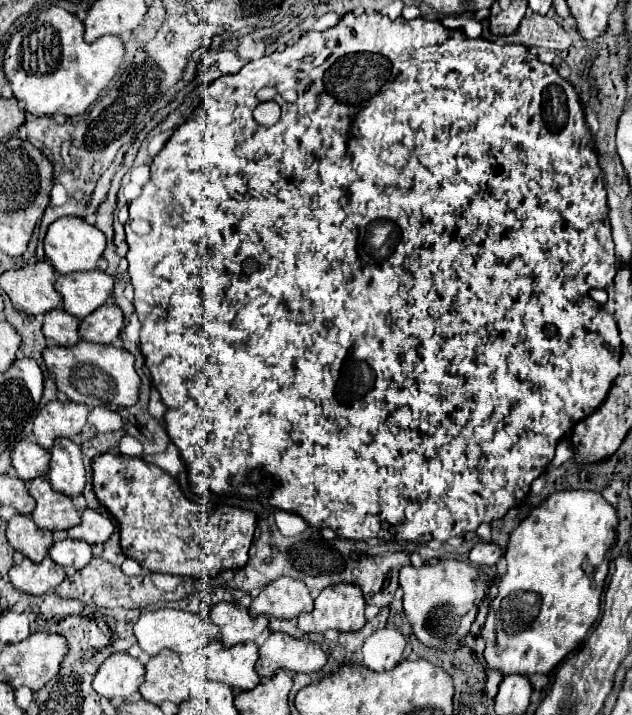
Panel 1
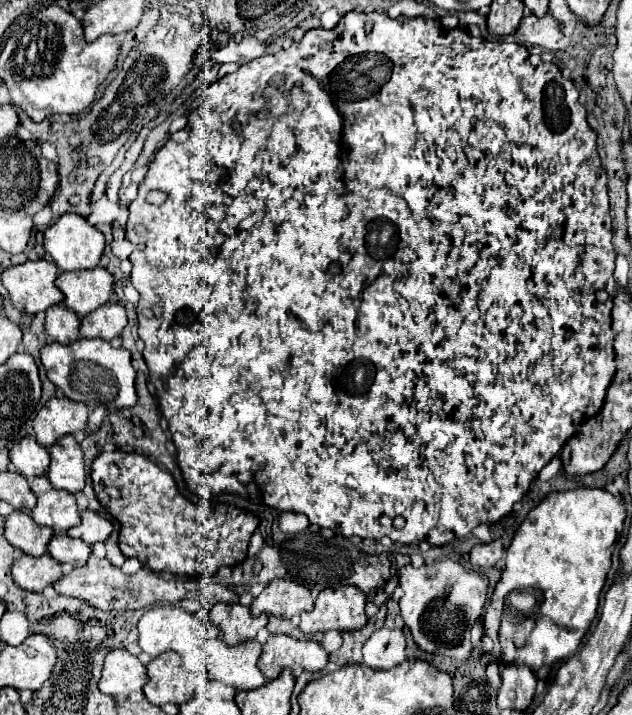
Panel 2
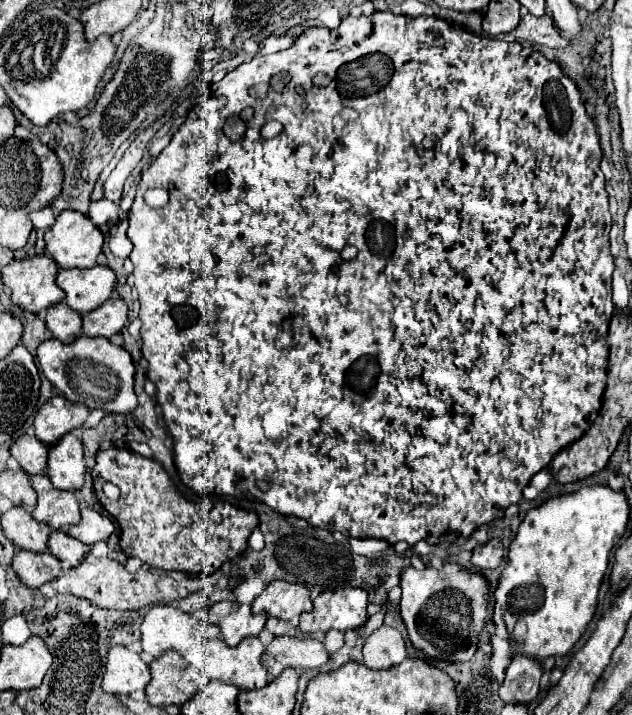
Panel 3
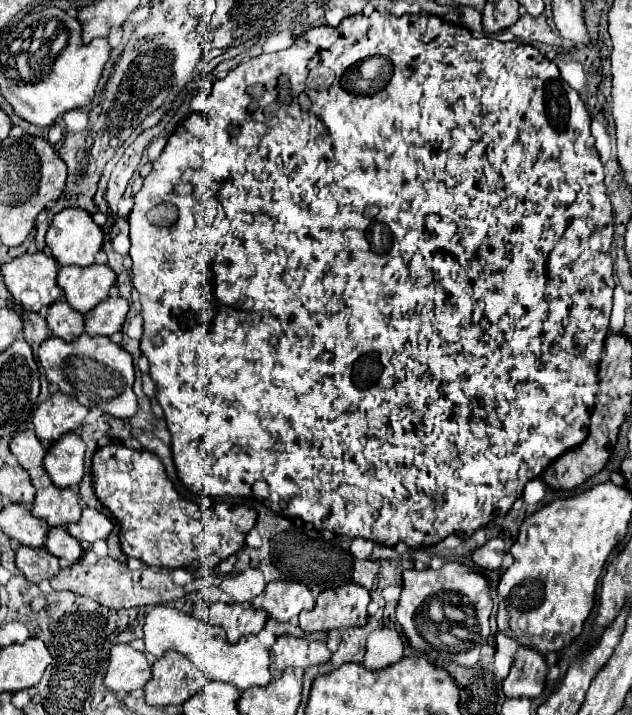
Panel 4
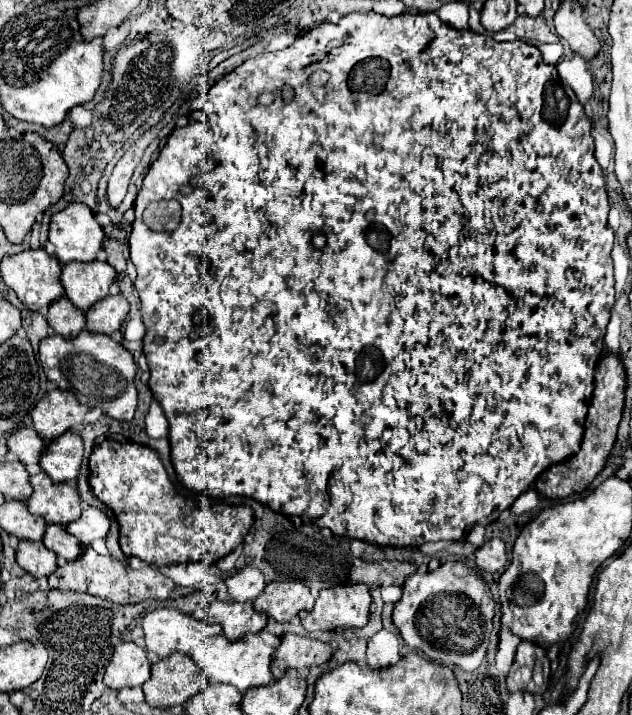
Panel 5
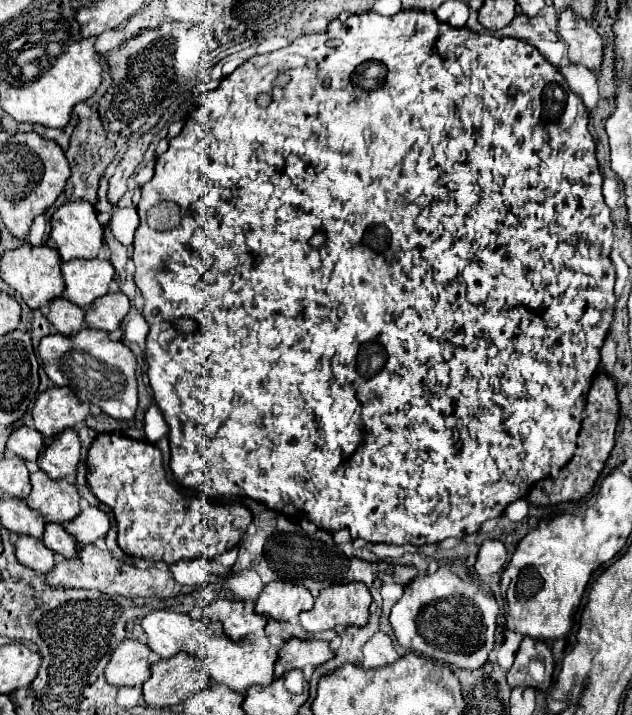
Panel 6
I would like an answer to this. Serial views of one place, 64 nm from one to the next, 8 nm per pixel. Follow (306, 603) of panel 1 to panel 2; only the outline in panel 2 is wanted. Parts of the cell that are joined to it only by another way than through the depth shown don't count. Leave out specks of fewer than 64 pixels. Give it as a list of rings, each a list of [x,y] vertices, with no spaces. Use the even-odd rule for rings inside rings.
[[[280,578],[280,580],[272,580],[264,588],[264,592],[258,598],[254,598],[250,612],[254,616],[268,614],[268,616],[292,618],[312,608],[314,608],[314,600],[306,586]]]

